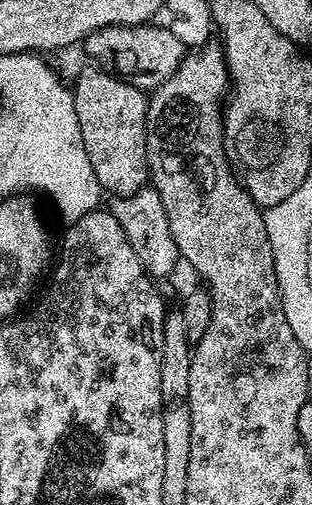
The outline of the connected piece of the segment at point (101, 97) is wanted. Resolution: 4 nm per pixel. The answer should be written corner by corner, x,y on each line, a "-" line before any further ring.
96,65
88,66
71,83
83,149
87,149
93,175
102,192
110,191
113,197
130,195
150,182
145,136
147,95
140,87
132,87

